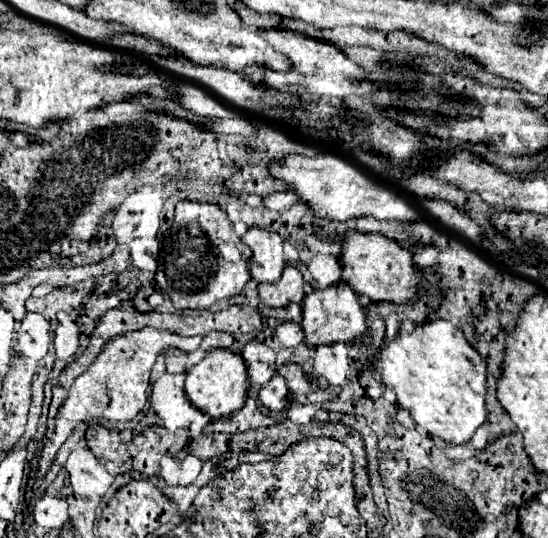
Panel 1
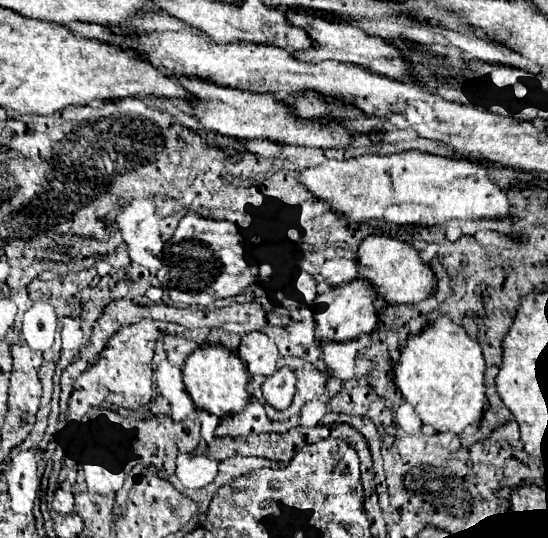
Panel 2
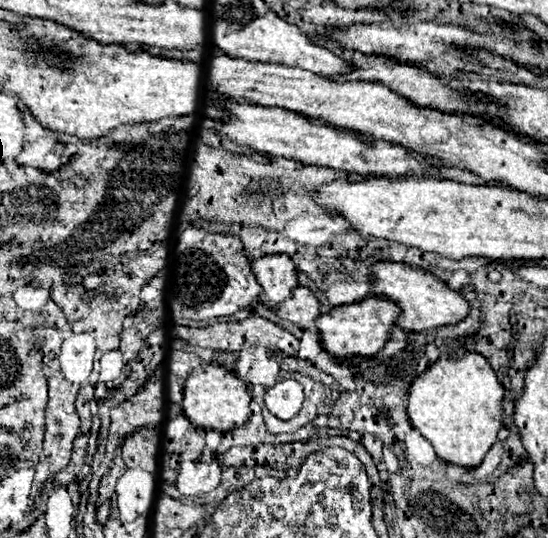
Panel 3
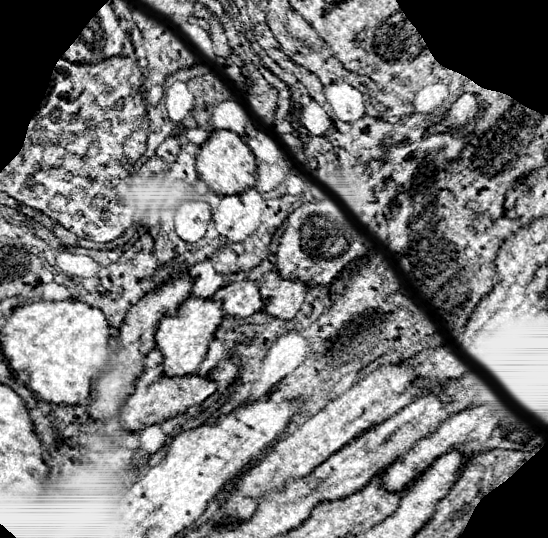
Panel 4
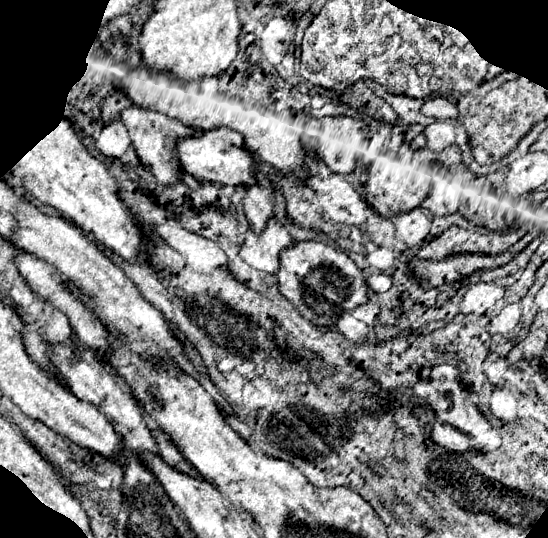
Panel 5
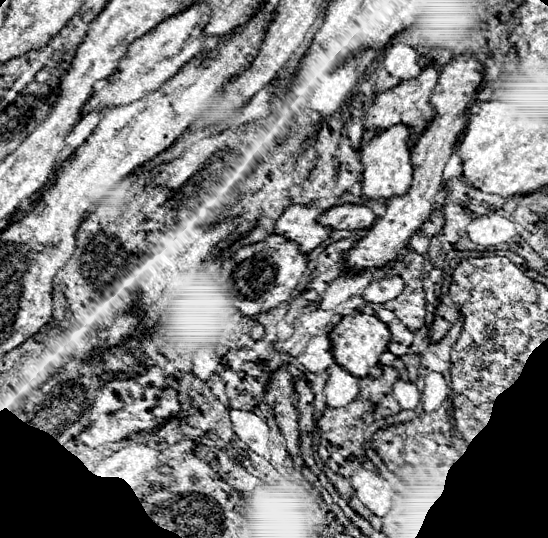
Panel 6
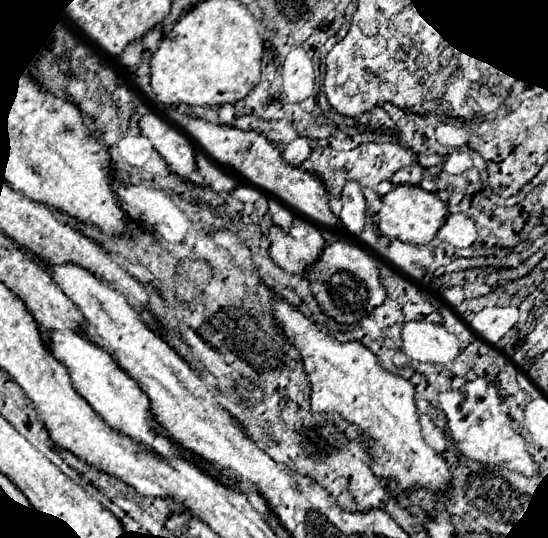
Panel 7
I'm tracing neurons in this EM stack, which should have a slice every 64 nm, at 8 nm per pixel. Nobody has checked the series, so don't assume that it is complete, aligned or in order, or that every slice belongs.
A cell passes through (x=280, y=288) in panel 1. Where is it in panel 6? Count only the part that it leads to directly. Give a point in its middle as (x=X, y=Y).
(x=346, y=218)

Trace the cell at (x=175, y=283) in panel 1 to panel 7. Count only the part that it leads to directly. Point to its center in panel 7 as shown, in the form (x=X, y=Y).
(x=347, y=281)

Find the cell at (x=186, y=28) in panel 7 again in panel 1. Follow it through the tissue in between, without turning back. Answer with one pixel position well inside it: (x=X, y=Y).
(x=438, y=375)

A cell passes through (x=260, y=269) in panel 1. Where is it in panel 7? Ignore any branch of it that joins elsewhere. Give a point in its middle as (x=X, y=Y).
(x=296, y=251)

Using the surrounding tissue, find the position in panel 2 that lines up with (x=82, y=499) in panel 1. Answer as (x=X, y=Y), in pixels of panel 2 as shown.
(x=94, y=494)

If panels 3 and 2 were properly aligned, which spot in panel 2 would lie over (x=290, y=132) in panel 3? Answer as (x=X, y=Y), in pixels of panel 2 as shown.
(x=285, y=117)

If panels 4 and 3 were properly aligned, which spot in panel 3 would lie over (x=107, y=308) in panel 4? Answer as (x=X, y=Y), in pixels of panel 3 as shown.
(x=403, y=404)

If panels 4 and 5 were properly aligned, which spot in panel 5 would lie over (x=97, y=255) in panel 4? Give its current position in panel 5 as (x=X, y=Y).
(x=287, y=59)

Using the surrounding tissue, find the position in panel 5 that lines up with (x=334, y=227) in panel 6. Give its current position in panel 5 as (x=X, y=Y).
(x=264, y=210)

